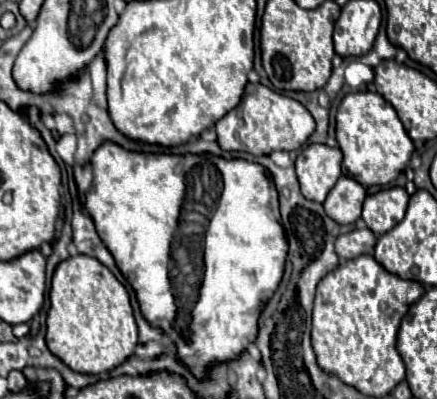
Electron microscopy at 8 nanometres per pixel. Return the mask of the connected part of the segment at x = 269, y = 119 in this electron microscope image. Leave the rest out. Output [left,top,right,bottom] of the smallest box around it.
[216,84,314,156]

